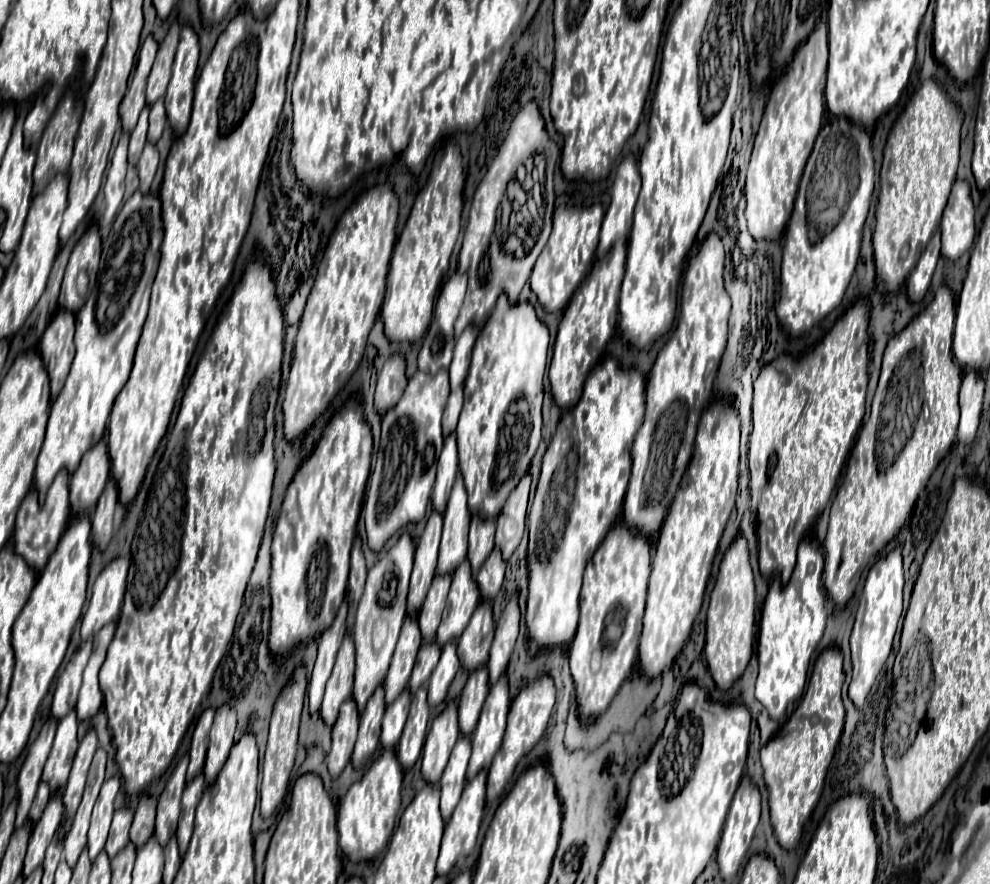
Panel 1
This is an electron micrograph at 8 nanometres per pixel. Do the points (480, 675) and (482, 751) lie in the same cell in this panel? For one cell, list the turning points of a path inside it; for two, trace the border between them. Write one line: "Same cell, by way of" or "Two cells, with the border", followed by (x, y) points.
Two cells, with the border (471, 738), (472, 734), (475, 732), (477, 723), (479, 722), (479, 717), (484, 702), (486, 701), (487, 695), (490, 691), (490, 686)

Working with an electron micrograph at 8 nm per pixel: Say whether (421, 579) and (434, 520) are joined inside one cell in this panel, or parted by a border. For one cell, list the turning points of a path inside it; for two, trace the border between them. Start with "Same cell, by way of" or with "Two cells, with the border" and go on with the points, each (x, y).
Same cell, by way of (423, 578), (427, 547)

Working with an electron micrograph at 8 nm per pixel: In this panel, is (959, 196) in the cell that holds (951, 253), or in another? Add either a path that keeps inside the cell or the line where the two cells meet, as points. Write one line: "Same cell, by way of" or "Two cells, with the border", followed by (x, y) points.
Same cell, by way of (957, 225)

